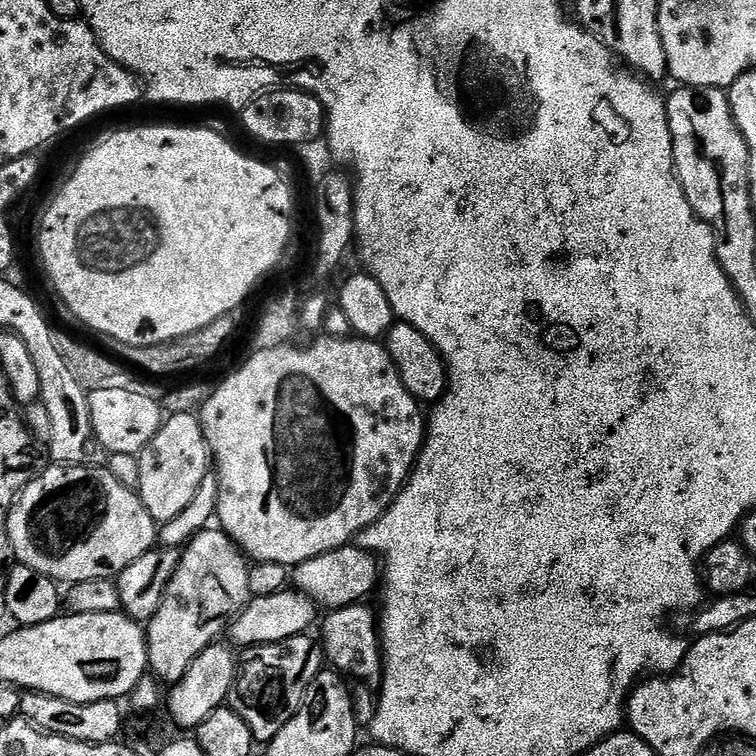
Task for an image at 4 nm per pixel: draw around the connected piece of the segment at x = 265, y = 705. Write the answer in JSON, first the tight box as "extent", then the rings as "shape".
{"extent":[227,634,322,746],"shape":[[[305,634],[277,644],[257,644],[247,649],[239,661],[236,681],[232,683],[227,703],[242,718],[242,722],[250,726],[253,738],[261,745],[267,746],[278,734],[278,730],[282,730],[282,726],[286,726],[286,722],[290,722],[290,718],[298,714],[310,682],[322,671],[321,645],[310,637],[311,635]]]}

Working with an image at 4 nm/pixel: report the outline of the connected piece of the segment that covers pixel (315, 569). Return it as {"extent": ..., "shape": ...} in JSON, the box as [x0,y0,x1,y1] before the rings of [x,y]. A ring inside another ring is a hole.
{"extent":[294,546,381,610],"shape":[[[345,546],[295,565],[294,588],[295,591],[300,592],[303,596],[310,597],[321,609],[331,610],[333,608],[345,608],[351,604],[359,604],[367,601],[369,599],[367,596],[371,594],[372,590],[374,592],[377,589],[381,576],[381,565],[373,553],[367,552],[365,548],[359,546]]]}

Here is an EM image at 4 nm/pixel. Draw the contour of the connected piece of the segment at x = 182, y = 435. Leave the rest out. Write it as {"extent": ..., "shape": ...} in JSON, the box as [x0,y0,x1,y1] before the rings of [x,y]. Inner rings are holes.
{"extent":[138,410,210,522],"shape":[[[187,410],[171,413],[161,423],[158,434],[141,450],[140,486],[138,495],[146,510],[157,520],[163,522],[182,514],[186,506],[198,493],[198,488],[210,470],[210,453],[204,428],[199,415],[192,416]]]}

